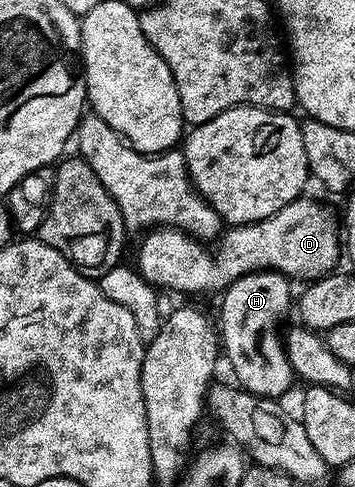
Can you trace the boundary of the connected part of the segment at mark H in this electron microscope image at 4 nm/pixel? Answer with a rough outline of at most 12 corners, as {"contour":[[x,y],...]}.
{"contour":[[250,272],[221,296],[217,335],[238,387],[297,380],[279,319],[292,281]]}

